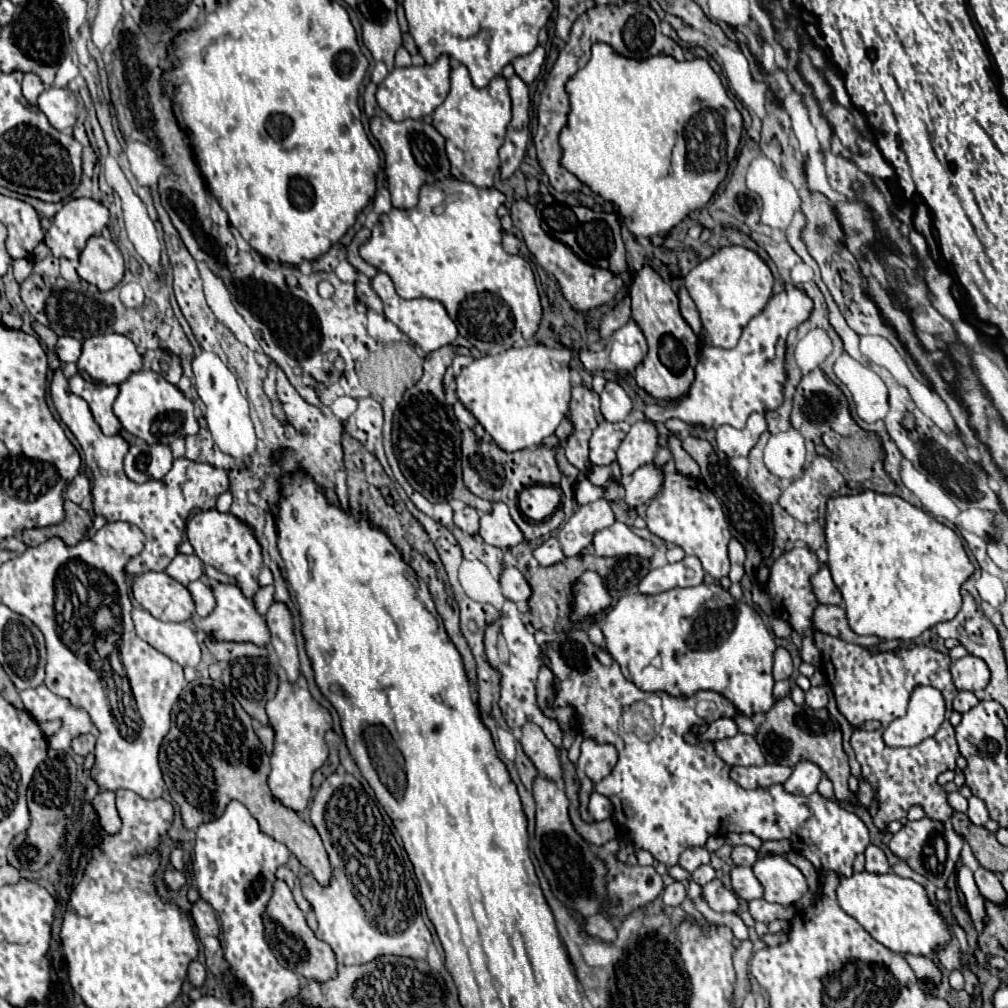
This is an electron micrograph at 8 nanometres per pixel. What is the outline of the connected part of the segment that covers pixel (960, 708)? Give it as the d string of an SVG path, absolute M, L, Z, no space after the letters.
M958 692L958 696L954 698L954 710L956 712L968 712L970 708L974 708L978 704L978 698L974 692Z

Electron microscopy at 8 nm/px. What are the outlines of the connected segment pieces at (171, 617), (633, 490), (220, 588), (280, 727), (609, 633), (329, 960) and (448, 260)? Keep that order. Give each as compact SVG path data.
M146 572L134 580L134 598L154 618L164 622L186 622L194 616L192 594L166 572Z
M660 446L654 460L644 464L644 468L638 468L636 472L632 472L632 476L628 476L624 480L624 488L626 488L626 496L624 502L632 508L638 508L646 502L650 502L658 490L662 488L664 482L664 464L672 460L672 454L666 446Z
M212 584L214 596L216 596L216 608L208 618L194 618L198 628L204 632L210 632L216 640L226 640L226 642L254 642L258 646L268 646L270 642L270 632L266 622L260 618L260 614L254 608L254 602L246 598L236 586L230 584Z
M298 678L294 684L280 682L278 694L266 704L270 724L276 732L276 744L272 752L272 772L268 776L268 786L272 794L294 812L304 812L310 804L312 776L328 758L328 746L324 742L326 730L332 728L330 712L312 700L308 684L304 678Z
M720 584L672 588L656 596L644 596L640 592L622 596L618 604L604 614L600 628L606 640L606 650L620 664L624 678L644 692L666 692L676 698L690 698L698 690L714 690L726 696L736 710L750 718L768 712L776 702L772 696L774 636L752 606L732 598Z
M278 878L274 884L272 900L268 900L268 908L264 910L264 936L276 960L280 960L284 968L296 972L296 976L302 976L306 980L314 978L318 982L326 982L336 976L336 958L332 948L314 936L314 932L306 924L302 910L294 902L290 888L286 886L284 880Z
M448 178L448 180L438 180L436 184L424 184L424 188L420 188L420 202L410 208L410 210L400 210L400 208L392 208L388 214L382 214L378 218L378 222L372 226L372 238L360 246L360 256L372 264L374 268L386 272L394 286L396 286L396 292L402 296L402 298L430 298L430 300L436 300L440 302L446 312L450 314L450 318L454 320L454 324L458 326L458 332L468 338L472 342L474 348L478 348L480 352L484 354L496 354L500 350L506 350L512 346L514 338L524 338L524 340L530 340L536 330L538 330L538 324L540 324L540 314L542 314L542 306L540 306L540 296L538 296L538 288L536 288L536 282L534 282L534 274L532 274L532 268L530 264L522 258L522 256L512 256L508 254L504 248L502 248L502 226L500 226L500 218L496 216L496 210L498 206L504 204L504 194L496 188L480 188L474 186L474 184L468 184L468 182L462 182L462 180L456 180L456 178Z

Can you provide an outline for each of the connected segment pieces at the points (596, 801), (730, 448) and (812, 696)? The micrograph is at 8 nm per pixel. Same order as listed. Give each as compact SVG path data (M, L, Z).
M594 792L594 794L590 796L588 812L590 812L590 816L592 816L594 820L606 820L606 818L612 816L612 802L610 802L606 796Z
M754 412L754 414L750 414L750 418L742 430L732 428L732 426L720 426L716 430L716 444L730 458L748 456L748 452L754 448L754 444L758 442L758 438L764 430L766 430L764 414Z
M816 686L816 688L810 688L806 692L806 704L814 710L818 708L824 708L828 704L828 692L826 692L826 686Z

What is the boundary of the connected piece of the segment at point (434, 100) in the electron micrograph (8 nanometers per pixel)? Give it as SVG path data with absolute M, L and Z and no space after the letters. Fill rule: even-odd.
M442 54L436 64L424 64L424 66L406 66L406 68L394 68L382 84L378 84L376 100L380 108L396 122L406 118L422 118L426 114L432 114L434 108L438 108L450 90L450 62L448 56Z

